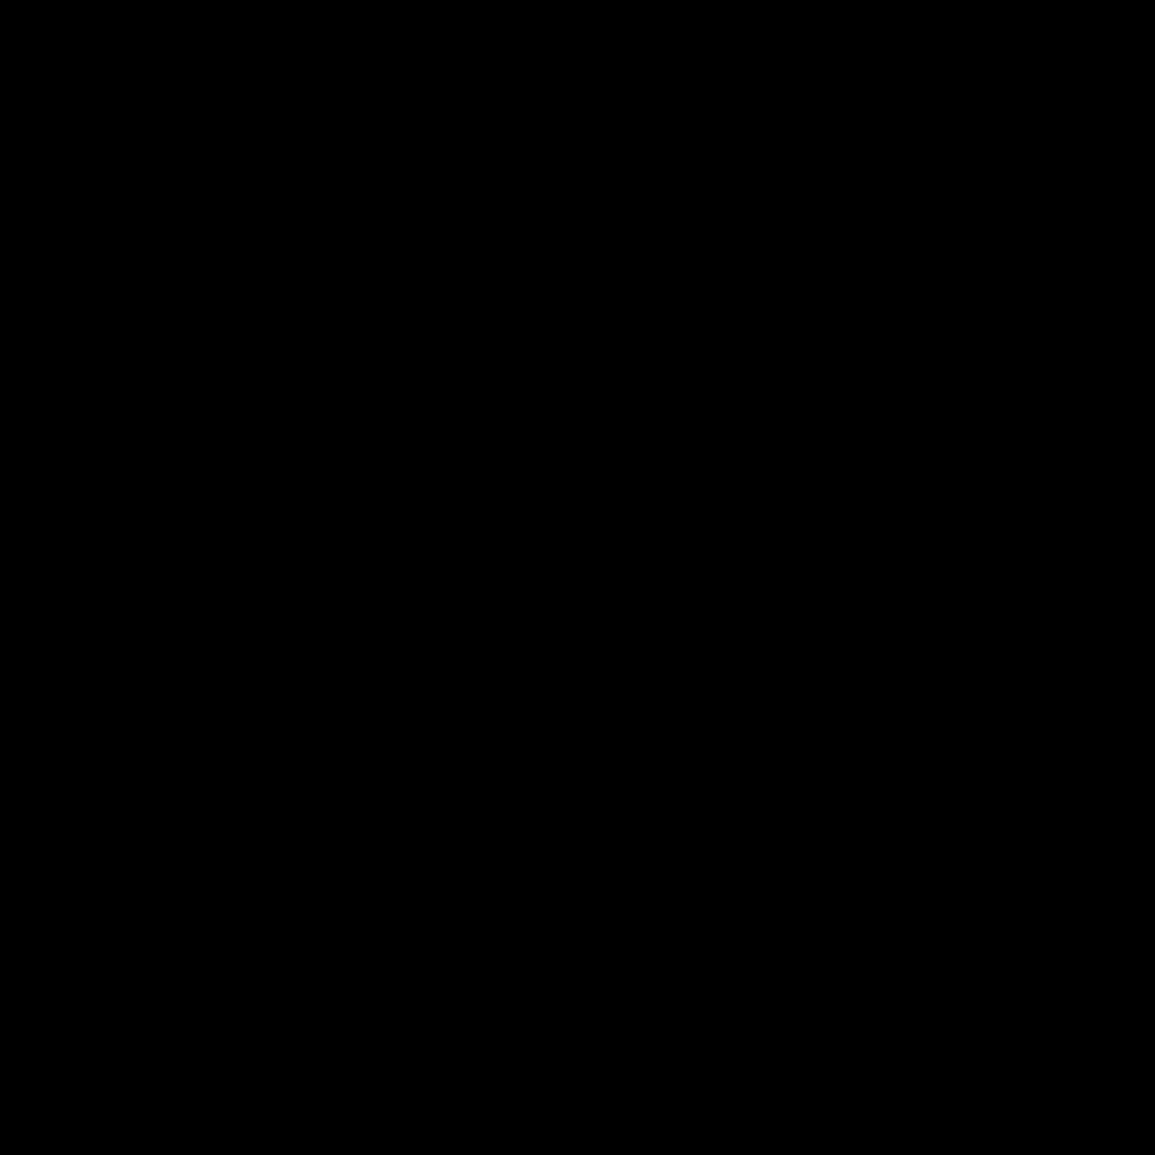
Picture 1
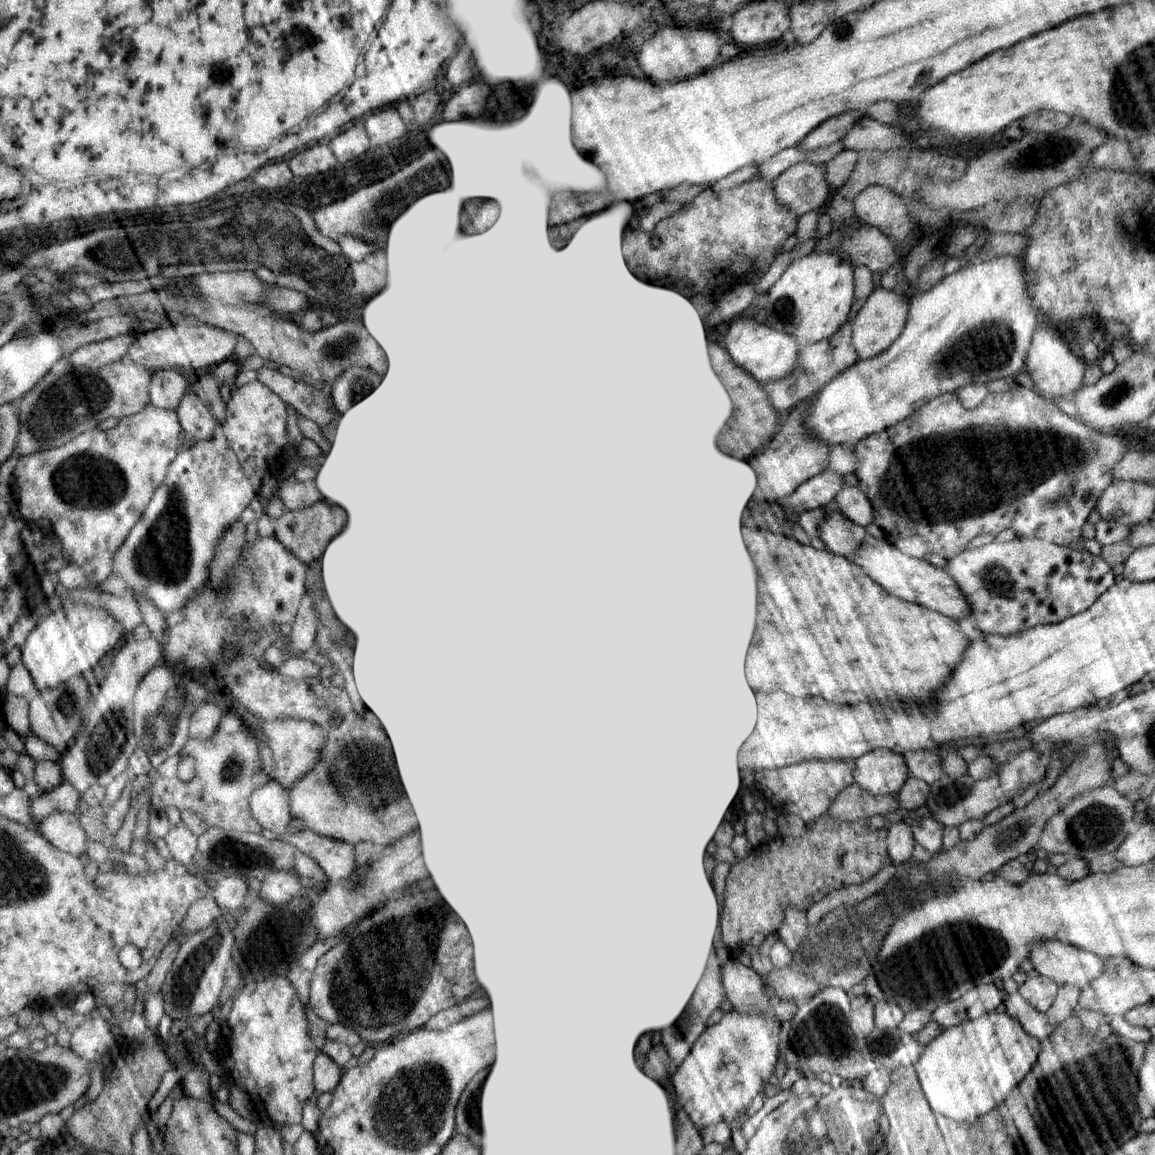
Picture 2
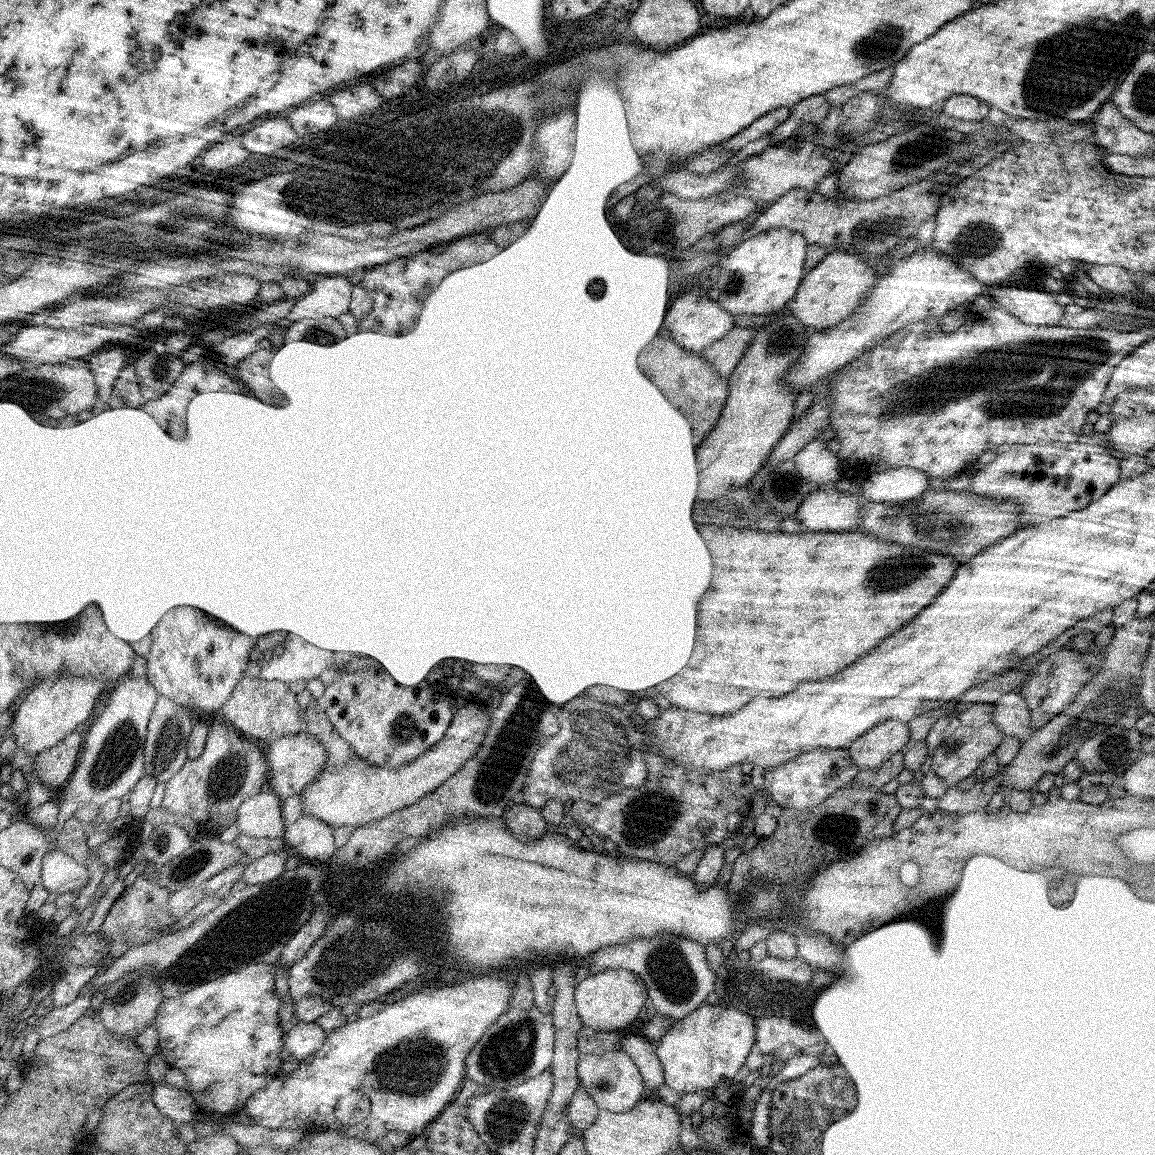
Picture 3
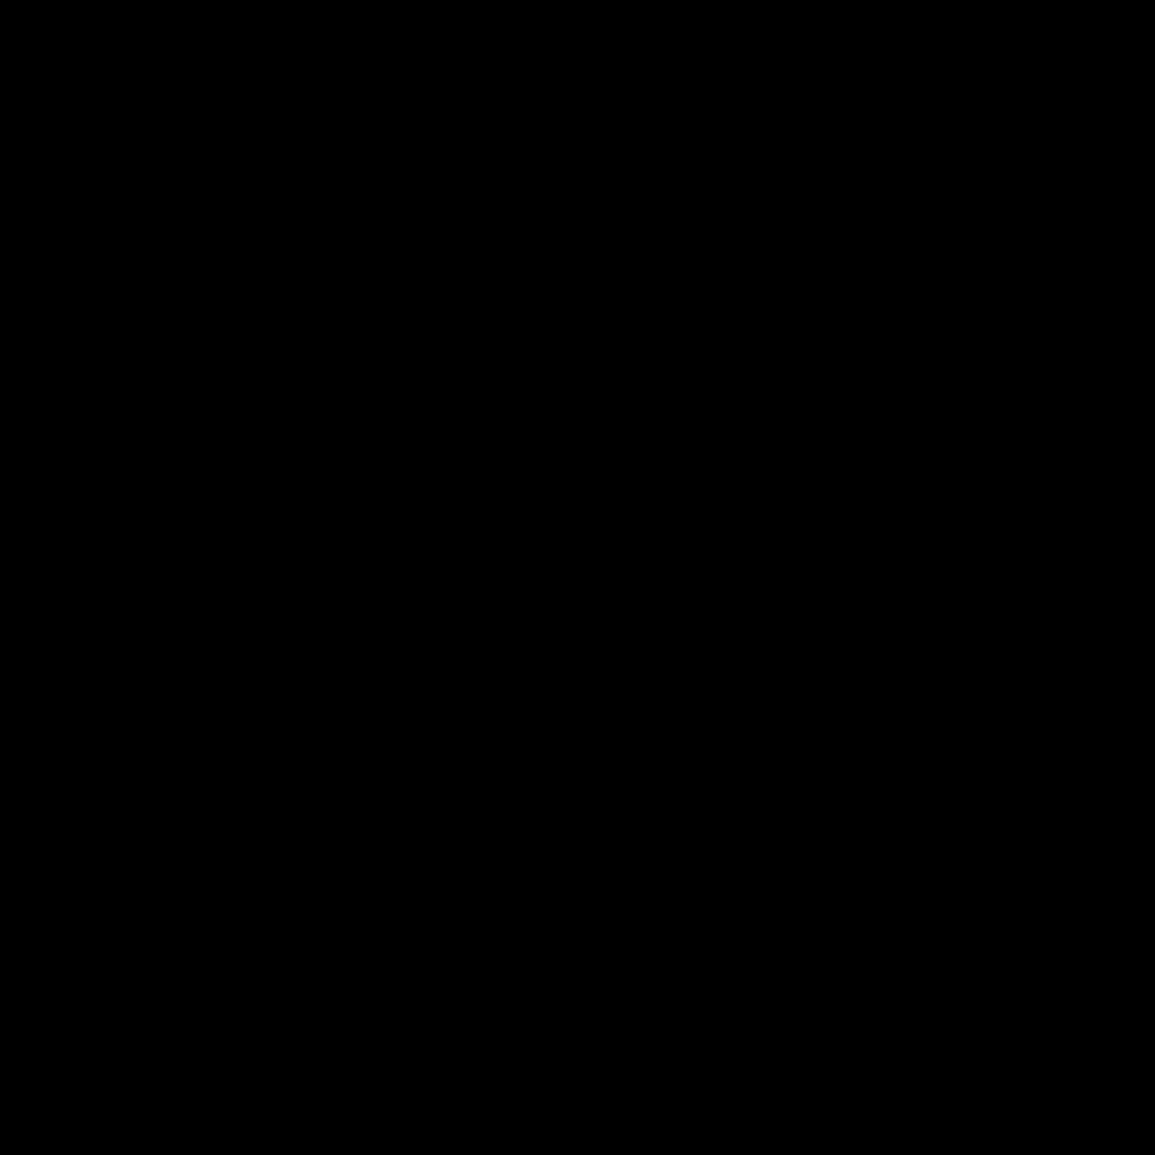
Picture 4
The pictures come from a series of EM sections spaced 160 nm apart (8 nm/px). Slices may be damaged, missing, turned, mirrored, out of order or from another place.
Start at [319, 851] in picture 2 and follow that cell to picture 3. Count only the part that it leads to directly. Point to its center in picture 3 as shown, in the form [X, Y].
[314, 843]

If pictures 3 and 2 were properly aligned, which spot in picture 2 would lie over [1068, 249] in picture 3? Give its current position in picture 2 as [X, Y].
[1122, 310]

